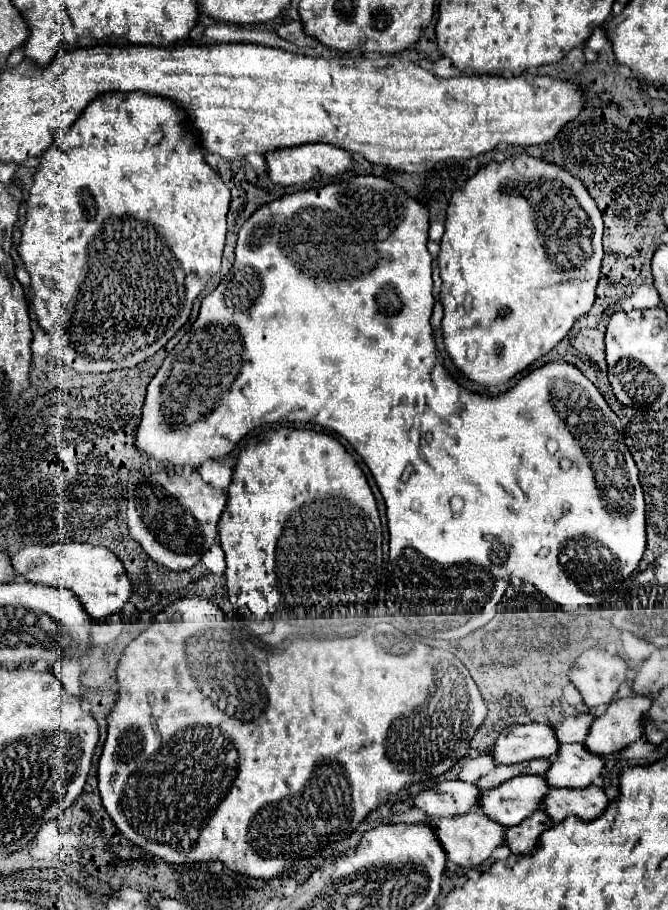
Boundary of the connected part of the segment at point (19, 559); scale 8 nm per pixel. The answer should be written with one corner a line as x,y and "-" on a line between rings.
52,544
52,546
24,546
16,554
10,554
16,572
34,584
46,584
72,590
82,602
84,610
94,620
118,614
130,600
132,586
120,558
102,546
92,544

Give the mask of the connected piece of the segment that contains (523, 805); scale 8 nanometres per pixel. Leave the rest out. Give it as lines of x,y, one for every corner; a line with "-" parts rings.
522,774
490,792
484,792
482,810
498,824
510,828
534,814
534,810
538,810
546,798
548,790
550,786
546,784
546,778

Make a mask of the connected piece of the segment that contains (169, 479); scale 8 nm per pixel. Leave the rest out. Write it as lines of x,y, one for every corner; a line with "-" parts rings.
144,464
130,474
128,484
128,530
144,552
174,572
194,568
216,542
218,520
226,508
226,494
206,484
196,470
172,470

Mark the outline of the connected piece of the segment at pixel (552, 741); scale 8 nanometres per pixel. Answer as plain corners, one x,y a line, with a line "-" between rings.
532,722
516,724
504,730
498,736
492,754
498,764
518,764
536,758
554,760
554,754
558,754
558,746
560,744
552,726

